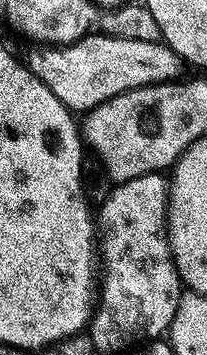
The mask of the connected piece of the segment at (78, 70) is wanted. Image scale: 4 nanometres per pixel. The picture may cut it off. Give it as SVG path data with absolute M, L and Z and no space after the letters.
M92 33L79 43L68 47L35 49L26 66L72 113L86 113L142 87L156 87L159 83L173 83L185 70L181 56L173 53L166 43L115 39L102 33Z

